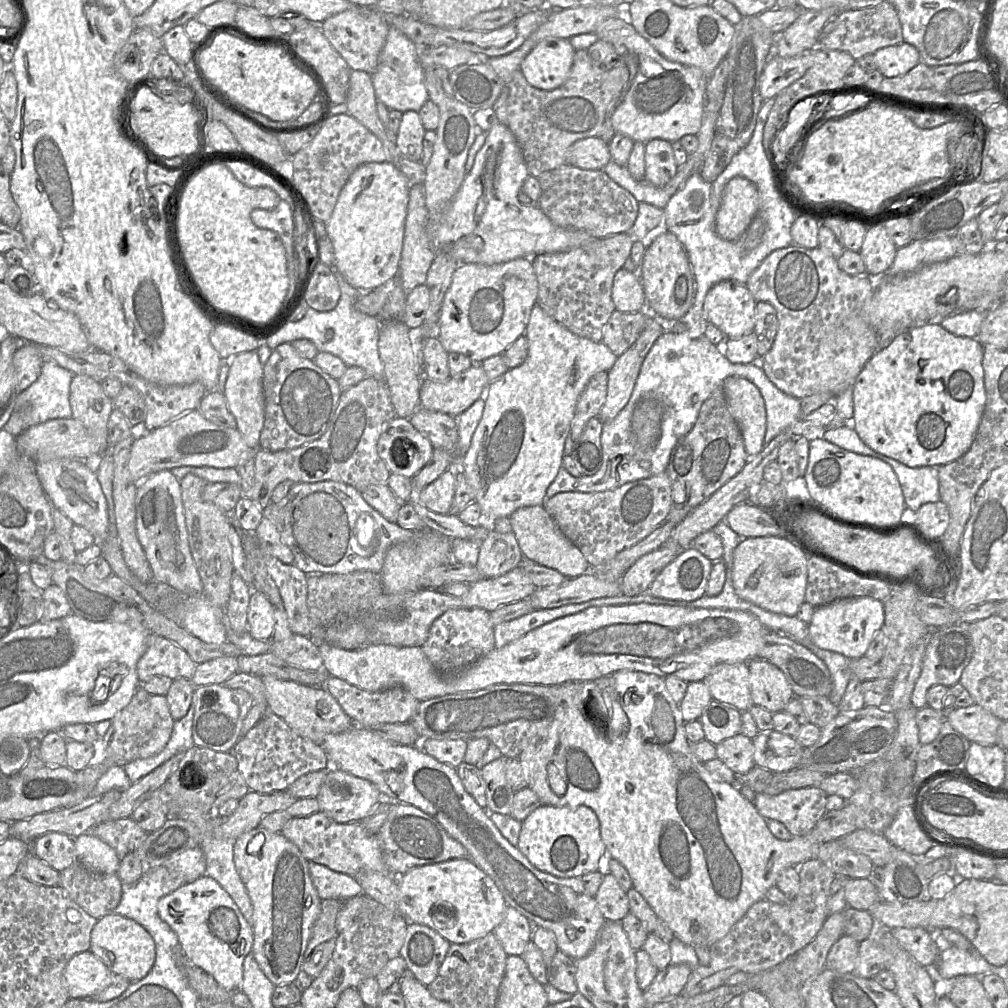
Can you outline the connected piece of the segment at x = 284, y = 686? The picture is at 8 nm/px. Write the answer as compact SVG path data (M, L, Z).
M272 675L261 678L269 712L281 717L300 736L320 745L326 735L344 732L354 725L325 687L306 686Z

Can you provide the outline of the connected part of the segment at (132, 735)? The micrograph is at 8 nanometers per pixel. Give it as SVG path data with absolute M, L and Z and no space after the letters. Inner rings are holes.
M139 684L132 700L111 719L109 729L95 743L98 758L113 761L115 765L123 767L133 760L157 755L168 743L174 722L166 695L150 694Z

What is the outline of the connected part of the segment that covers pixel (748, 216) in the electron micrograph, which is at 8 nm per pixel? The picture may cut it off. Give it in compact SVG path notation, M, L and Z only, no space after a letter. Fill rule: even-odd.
M734 177L725 185L715 217L715 231L724 240L736 241L746 231L759 209L754 183Z

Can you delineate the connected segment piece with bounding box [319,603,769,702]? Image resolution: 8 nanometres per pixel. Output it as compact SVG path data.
M648 603L610 605L589 607L579 613L568 615L553 620L539 628L536 628L519 639L503 646L500 649L493 649L491 652L480 658L474 664L453 676L440 675L431 665L428 658L422 651L421 647L402 647L386 644L370 644L355 650L346 650L337 648L329 644L321 644L319 651L323 659L324 671L329 676L340 678L351 685L359 687L369 692L378 692L383 689L400 686L411 693L419 702L427 701L432 698L455 694L467 691L477 691L496 684L538 684L538 685L557 685L566 681L590 681L602 676L610 675L619 670L639 671L647 674L655 674L662 678L676 677L685 682L703 681L711 670L720 663L740 663L748 662L751 659L758 658L760 649L764 645L764 637L769 630L751 613L740 610L710 609L710 608L686 608L681 606L655 605Z

